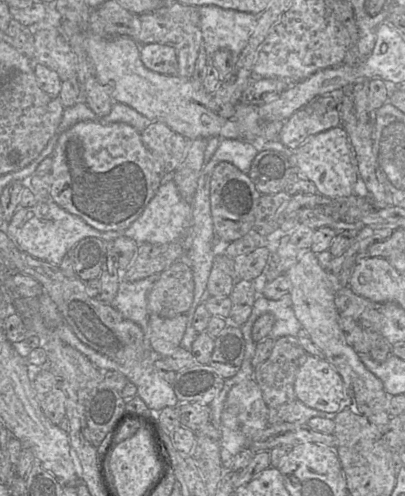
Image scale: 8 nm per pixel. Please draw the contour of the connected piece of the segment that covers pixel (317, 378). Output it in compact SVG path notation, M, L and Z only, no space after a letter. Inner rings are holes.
M306 355L294 382L298 401L326 413L338 413L343 406L344 385L341 376L326 360Z

